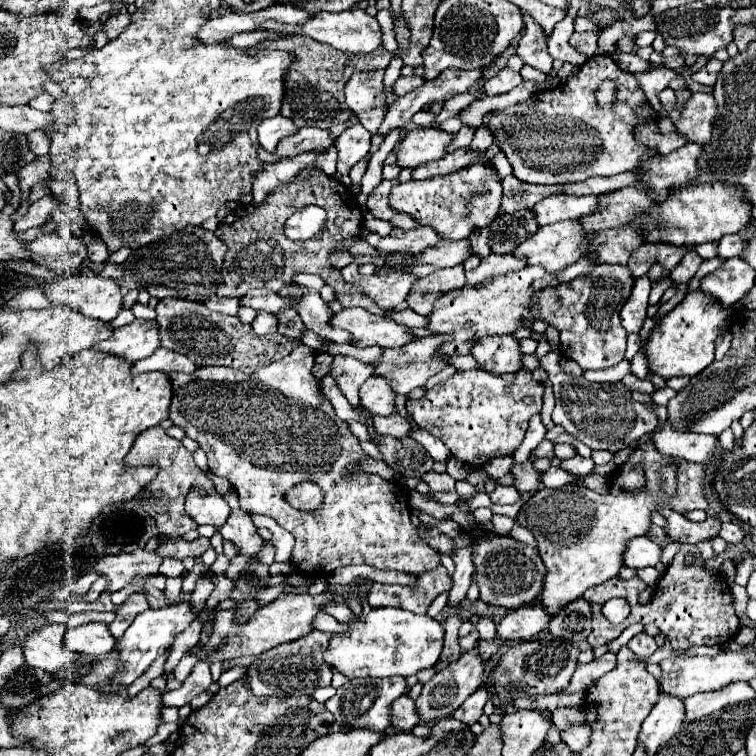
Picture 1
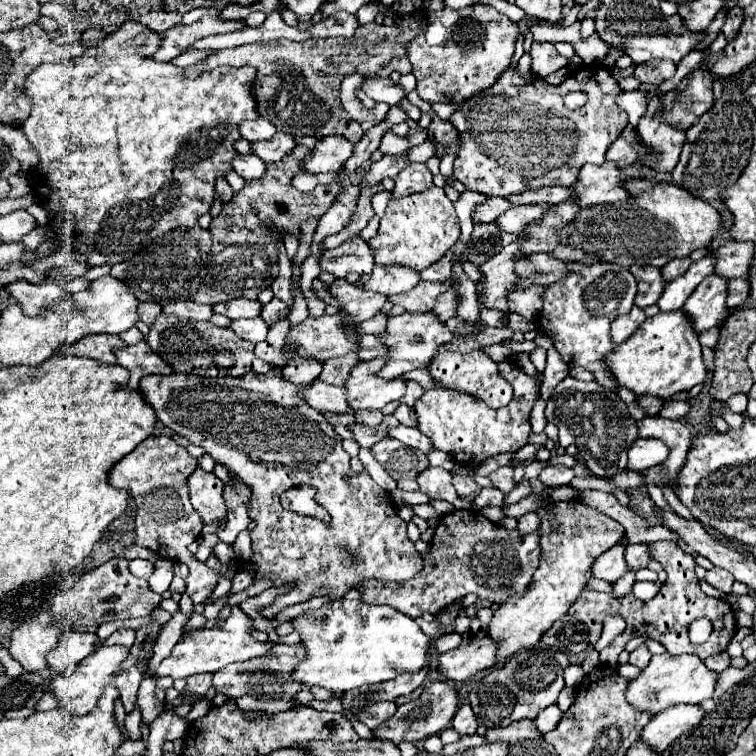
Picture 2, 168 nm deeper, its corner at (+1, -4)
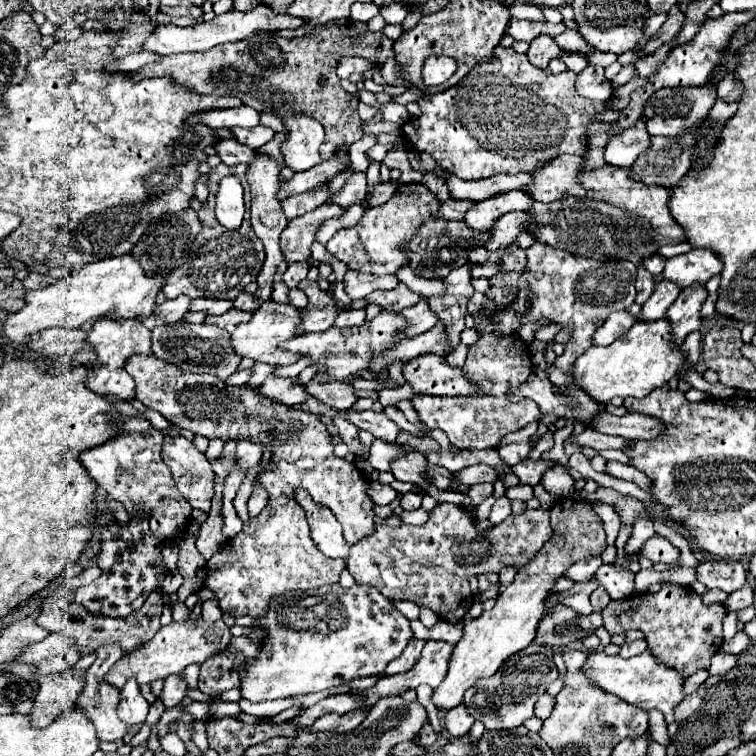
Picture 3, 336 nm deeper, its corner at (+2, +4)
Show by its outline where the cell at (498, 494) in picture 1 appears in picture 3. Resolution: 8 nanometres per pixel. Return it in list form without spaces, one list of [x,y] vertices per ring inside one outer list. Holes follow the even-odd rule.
[[[476,484],[468,488],[468,496],[472,500],[474,506],[478,506],[482,500],[486,500],[488,496],[492,496],[492,484]]]

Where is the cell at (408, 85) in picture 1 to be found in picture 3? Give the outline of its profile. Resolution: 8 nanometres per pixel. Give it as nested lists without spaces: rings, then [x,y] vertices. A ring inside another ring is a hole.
[[[344,56],[338,62],[338,76],[340,78],[348,78],[352,72],[366,72],[372,68],[370,62],[358,56]]]

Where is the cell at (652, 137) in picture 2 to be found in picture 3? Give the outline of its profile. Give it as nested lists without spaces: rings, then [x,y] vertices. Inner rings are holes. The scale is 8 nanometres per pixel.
[[[638,120],[632,128],[624,130],[618,136],[612,136],[604,148],[604,160],[610,166],[630,168],[640,152],[648,150],[650,134],[646,132],[644,120]]]

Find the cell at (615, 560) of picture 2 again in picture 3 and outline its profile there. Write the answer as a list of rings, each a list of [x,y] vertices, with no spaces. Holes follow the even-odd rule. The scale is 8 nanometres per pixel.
[[[584,558],[580,562],[574,562],[566,572],[564,576],[570,578],[572,582],[588,582],[596,570],[602,566],[602,560],[600,558]]]

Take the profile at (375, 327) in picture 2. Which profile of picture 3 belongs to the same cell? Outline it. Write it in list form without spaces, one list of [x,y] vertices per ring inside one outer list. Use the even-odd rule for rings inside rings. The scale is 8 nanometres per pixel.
[[[348,310],[348,312],[342,312],[340,316],[336,316],[336,322],[334,326],[338,328],[344,328],[344,326],[360,326],[366,318],[366,312],[364,310]]]

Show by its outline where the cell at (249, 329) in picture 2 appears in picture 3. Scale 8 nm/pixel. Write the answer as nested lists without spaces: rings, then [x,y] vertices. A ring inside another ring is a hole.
[[[228,310],[226,314],[220,314],[220,316],[206,316],[204,318],[204,324],[214,324],[214,326],[220,326],[224,328],[226,332],[232,332],[238,324],[242,322],[248,322],[252,318],[250,312],[240,312],[240,310]]]

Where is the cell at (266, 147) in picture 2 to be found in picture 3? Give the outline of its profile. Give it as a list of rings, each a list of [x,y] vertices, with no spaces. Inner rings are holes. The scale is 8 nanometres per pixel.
[[[254,126],[254,128],[248,128],[248,130],[246,128],[236,128],[236,130],[230,130],[230,132],[240,144],[250,146],[252,150],[258,150],[260,146],[270,142],[272,136],[274,136],[274,130],[270,130],[266,126]]]

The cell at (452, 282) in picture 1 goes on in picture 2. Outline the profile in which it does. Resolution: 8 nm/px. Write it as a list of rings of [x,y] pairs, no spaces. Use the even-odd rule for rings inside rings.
[[[419,282],[411,292],[391,296],[389,300],[393,304],[401,304],[407,312],[429,312],[435,306],[435,300],[439,294],[443,294],[449,288],[439,288],[439,282]]]

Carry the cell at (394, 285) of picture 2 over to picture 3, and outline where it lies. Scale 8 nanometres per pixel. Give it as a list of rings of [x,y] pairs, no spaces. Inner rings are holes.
[[[348,270],[344,274],[342,284],[344,284],[346,294],[352,300],[358,300],[358,298],[366,298],[368,294],[376,290],[392,290],[398,284],[398,280],[394,276],[372,276],[372,274]]]

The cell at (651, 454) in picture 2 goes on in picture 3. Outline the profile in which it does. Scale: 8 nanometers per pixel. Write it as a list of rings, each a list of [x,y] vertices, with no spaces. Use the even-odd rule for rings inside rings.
[[[584,430],[582,434],[572,434],[566,442],[578,444],[578,446],[590,446],[594,450],[622,450],[626,440],[620,436],[600,434],[596,430]]]

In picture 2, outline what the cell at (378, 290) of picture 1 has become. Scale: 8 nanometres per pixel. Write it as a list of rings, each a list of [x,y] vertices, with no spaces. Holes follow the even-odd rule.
[[[337,278],[331,284],[331,292],[341,302],[341,310],[351,314],[353,322],[373,318],[377,312],[381,312],[385,300],[389,300],[385,294],[373,294],[371,290],[349,284],[345,278]]]

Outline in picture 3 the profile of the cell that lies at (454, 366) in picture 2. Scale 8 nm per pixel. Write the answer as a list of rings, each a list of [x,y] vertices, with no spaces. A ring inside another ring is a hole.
[[[424,354],[406,362],[402,366],[402,374],[414,394],[432,396],[478,394],[478,388],[466,378],[462,368],[448,366],[446,358],[436,354]]]

